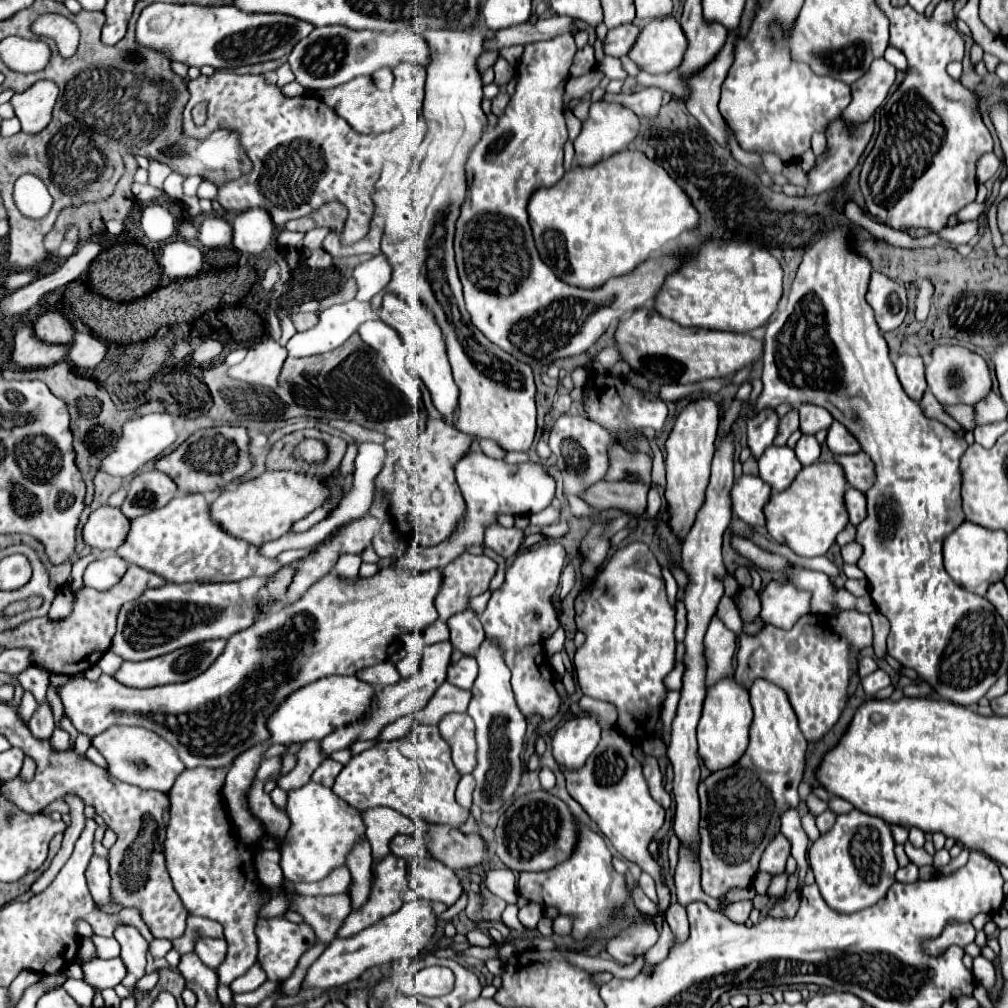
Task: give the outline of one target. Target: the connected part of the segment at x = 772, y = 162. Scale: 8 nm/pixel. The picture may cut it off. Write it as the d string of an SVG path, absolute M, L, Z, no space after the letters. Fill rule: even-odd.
M764 154L762 160L764 160L766 172L770 172L770 174L780 174L780 172L782 172L782 166L784 166L784 164L780 162L780 158L778 158L776 154Z

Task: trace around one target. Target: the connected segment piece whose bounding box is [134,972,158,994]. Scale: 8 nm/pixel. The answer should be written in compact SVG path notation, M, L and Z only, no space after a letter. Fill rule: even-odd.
M152 972L152 974L146 974L144 978L140 978L140 980L136 982L134 990L136 990L136 992L142 992L142 994L144 994L144 990L148 992L148 990L152 990L152 988L156 986L156 980L158 980L158 972Z

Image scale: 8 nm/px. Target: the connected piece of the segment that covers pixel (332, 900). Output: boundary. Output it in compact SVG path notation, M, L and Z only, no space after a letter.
M346 892L334 896L292 894L290 910L296 910L304 916L304 922L312 926L318 940L332 942L344 918L352 912L352 904Z

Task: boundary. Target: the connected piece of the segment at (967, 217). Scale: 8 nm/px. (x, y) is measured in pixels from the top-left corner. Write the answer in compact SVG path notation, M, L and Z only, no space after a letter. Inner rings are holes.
M972 202L972 204L968 204L968 206L964 206L962 210L956 212L956 220L958 220L958 224L960 224L960 222L978 220L980 214L982 214L982 210L984 210L984 204L976 204L976 202Z

